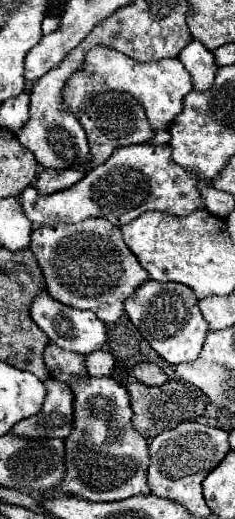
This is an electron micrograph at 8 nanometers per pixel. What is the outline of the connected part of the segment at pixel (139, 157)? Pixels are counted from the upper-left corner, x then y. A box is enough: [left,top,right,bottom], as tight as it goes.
[17,145,205,227]

